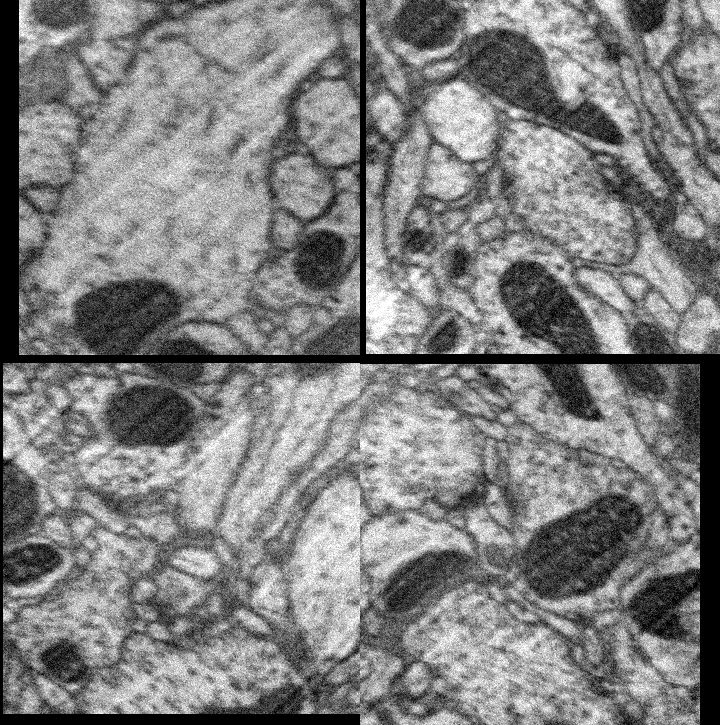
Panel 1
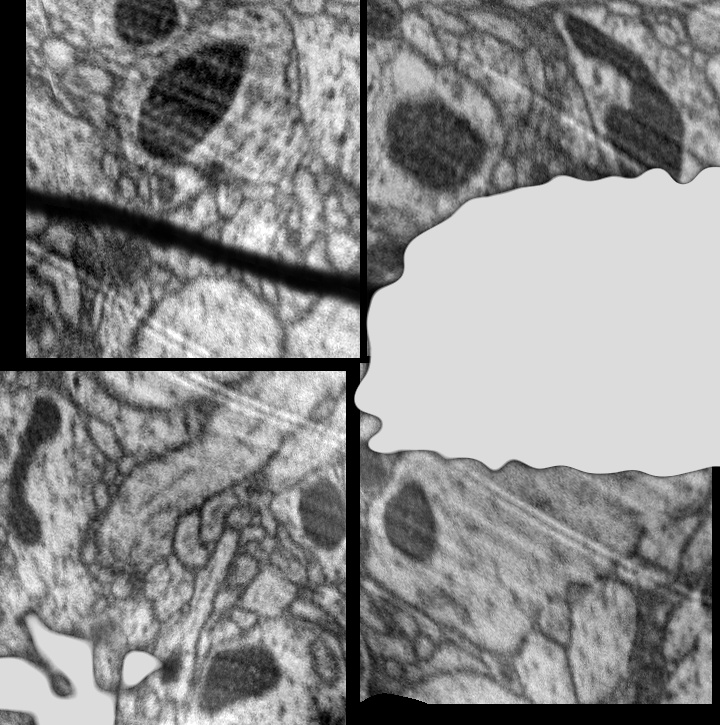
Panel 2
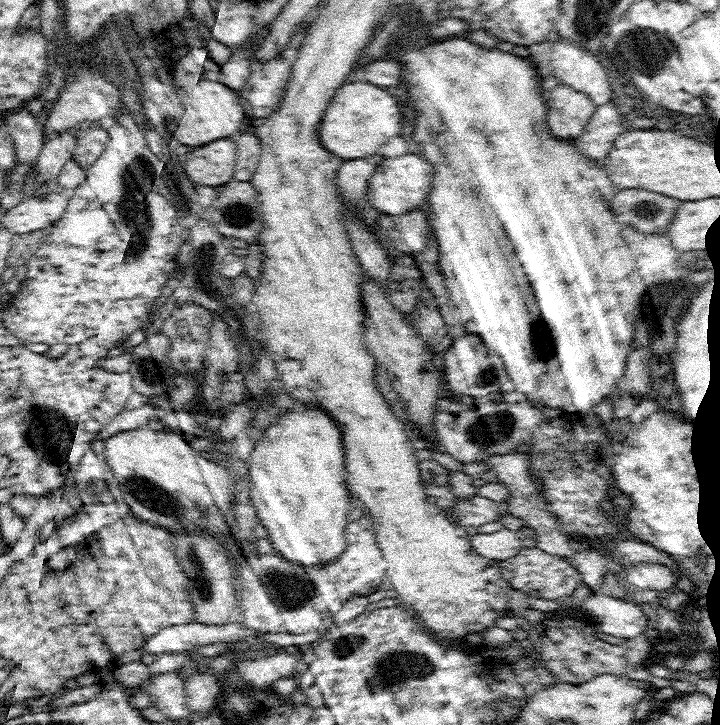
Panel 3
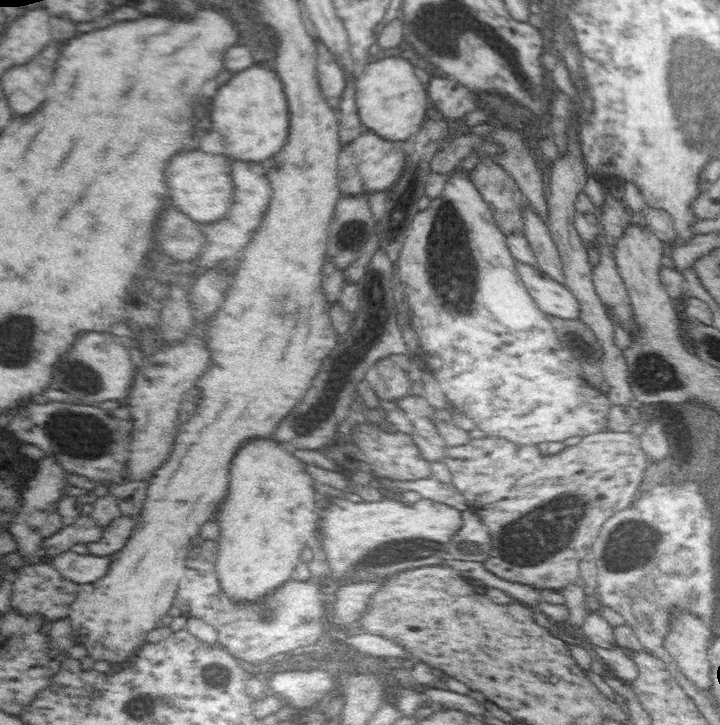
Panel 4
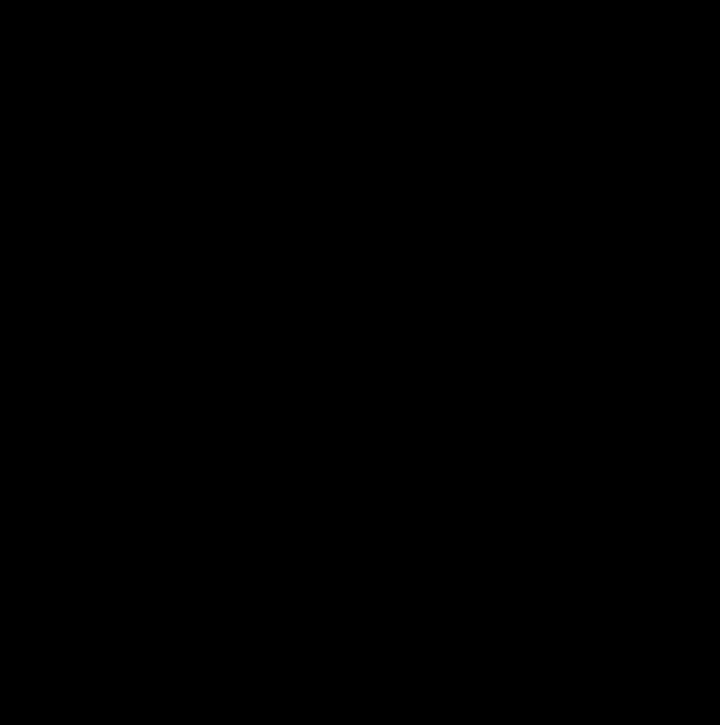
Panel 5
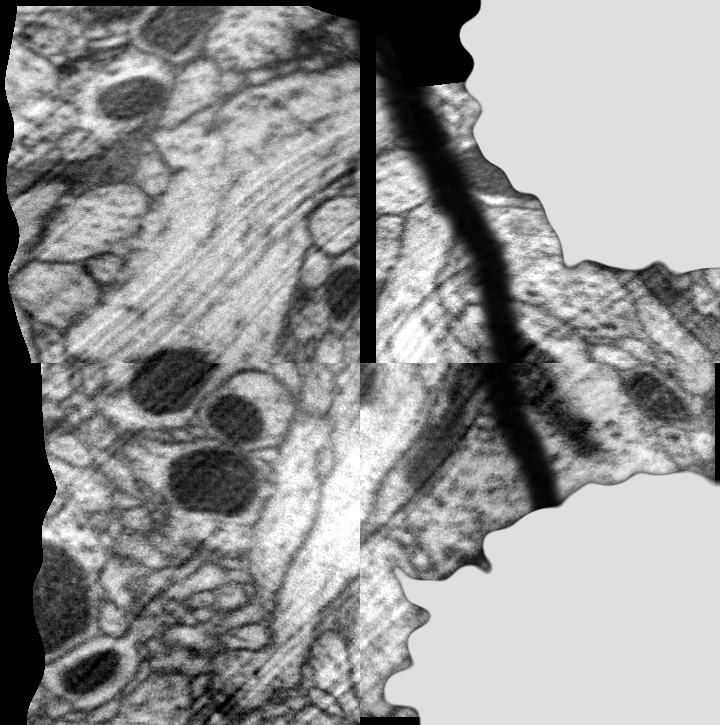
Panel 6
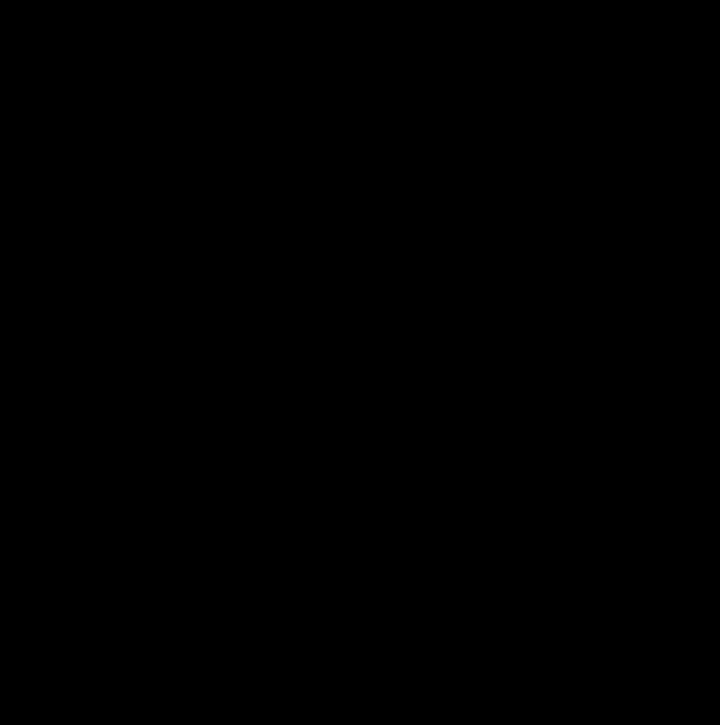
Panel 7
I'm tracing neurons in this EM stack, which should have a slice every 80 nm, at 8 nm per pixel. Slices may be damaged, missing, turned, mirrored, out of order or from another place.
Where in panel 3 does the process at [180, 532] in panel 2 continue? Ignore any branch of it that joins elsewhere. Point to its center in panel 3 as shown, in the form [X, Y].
[495, 546]

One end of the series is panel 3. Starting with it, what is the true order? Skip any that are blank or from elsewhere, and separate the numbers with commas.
3, 4, 2, 6, 1

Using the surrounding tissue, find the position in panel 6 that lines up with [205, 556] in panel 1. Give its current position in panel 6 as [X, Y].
[274, 635]

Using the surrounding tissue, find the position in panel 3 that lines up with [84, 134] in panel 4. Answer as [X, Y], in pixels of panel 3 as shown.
[502, 149]

